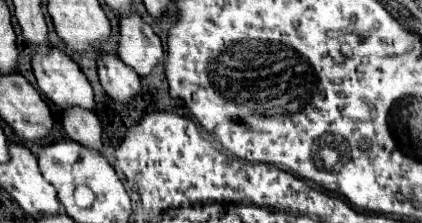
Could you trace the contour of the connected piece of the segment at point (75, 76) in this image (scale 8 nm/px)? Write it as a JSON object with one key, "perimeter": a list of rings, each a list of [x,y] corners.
{"perimeter":[[[50,46],[48,52],[32,54],[32,70],[40,92],[46,94],[58,108],[82,106],[94,108],[92,86],[78,64],[62,50]]]}

